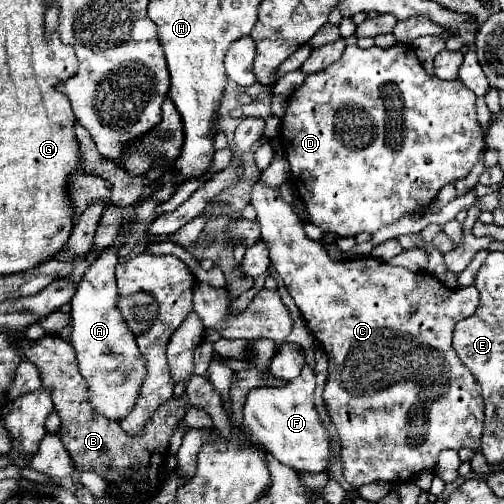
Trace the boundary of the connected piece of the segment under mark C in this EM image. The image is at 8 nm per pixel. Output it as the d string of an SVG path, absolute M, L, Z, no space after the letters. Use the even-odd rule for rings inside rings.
M259 178L253 182L253 188L251 188L251 204L253 208L257 210L257 222L261 224L261 236L263 240L269 244L269 256L271 256L271 264L273 268L277 270L277 274L281 276L285 288L289 290L295 306L299 308L301 316L305 318L305 322L309 324L313 336L321 342L327 358L329 358L329 380L327 380L327 386L325 386L325 404L327 404L327 412L333 420L333 424L337 426L339 430L339 436L341 436L341 466L343 466L343 476L345 480L357 490L359 486L365 486L365 484L371 484L371 482L405 482L405 480L411 480L413 476L417 476L421 470L431 470L435 468L437 464L437 456L441 450L447 450L447 448L453 448L453 450L461 450L461 448L471 448L471 450L479 450L479 444L481 444L481 434L483 434L483 396L481 396L481 386L479 382L473 378L473 374L469 372L469 368L465 368L461 364L461 360L457 358L453 346L451 346L451 336L453 336L453 328L459 320L467 318L473 314L473 310L477 308L479 304L479 290L475 286L465 286L465 288L459 288L459 290L449 290L445 288L437 278L429 276L427 272L411 272L407 268L401 268L401 266L389 266L387 262L383 260L377 260L377 258L357 258L357 260L331 260L327 256L327 252L323 250L323 246L315 240L309 240L305 230L303 230L303 222L301 218L297 216L297 212L291 208L291 204L287 204L279 190L273 190L269 186L265 186ZM421 382L427 382L427 390L431 390L433 386L441 384L441 398L437 400L429 400L425 398L425 386Z

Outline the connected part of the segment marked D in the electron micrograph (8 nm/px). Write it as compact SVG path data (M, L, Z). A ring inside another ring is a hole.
M357 44L347 46L343 56L333 62L331 66L327 66L325 70L307 74L305 82L301 88L297 88L291 96L289 96L289 106L287 112L281 120L281 138L285 140L285 150L287 150L287 158L291 164L291 182L297 186L297 192L303 200L303 204L307 206L309 214L311 214L311 222L317 224L323 232L337 232L339 236L357 236L361 232L375 232L381 226L389 226L393 222L397 222L403 214L415 214L415 212L423 212L439 194L439 190L459 178L465 178L471 168L475 166L475 162L479 160L479 156L483 154L483 136L481 136L481 128L477 124L477 114L475 114L475 96L473 92L469 92L469 88L465 88L465 84L461 84L461 80L441 80L437 76L427 76L425 68L421 66L421 62L415 56L415 50L409 44L395 44L387 50L383 48L359 48Z

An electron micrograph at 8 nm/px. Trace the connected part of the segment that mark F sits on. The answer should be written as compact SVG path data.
M309 366L283 388L255 388L243 408L243 428L281 464L297 472L329 472L331 468L331 434L321 424L313 406L315 374Z

